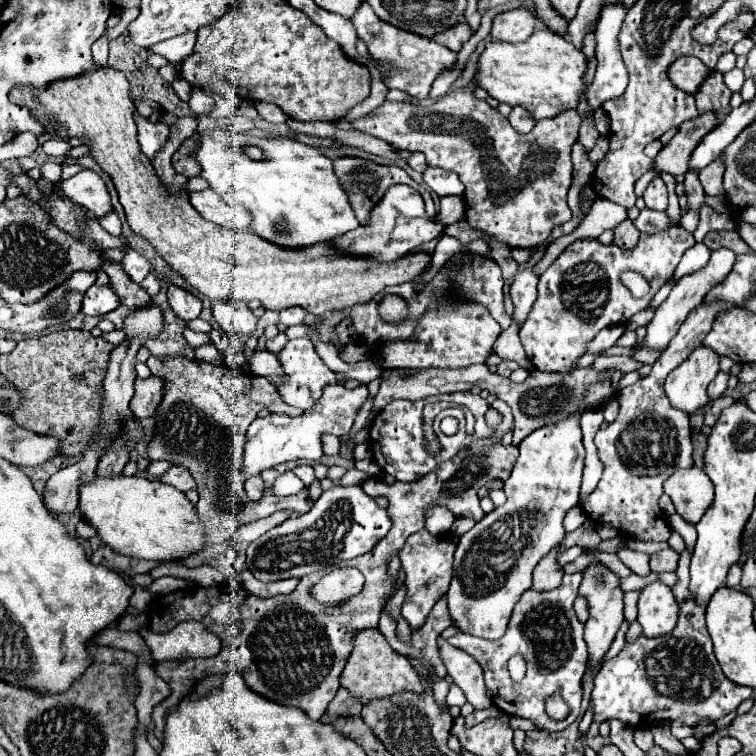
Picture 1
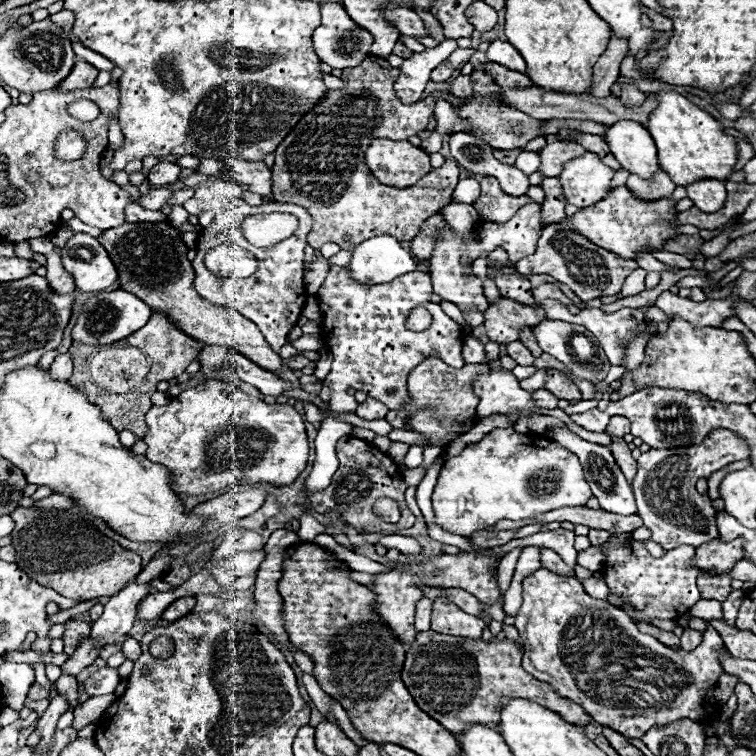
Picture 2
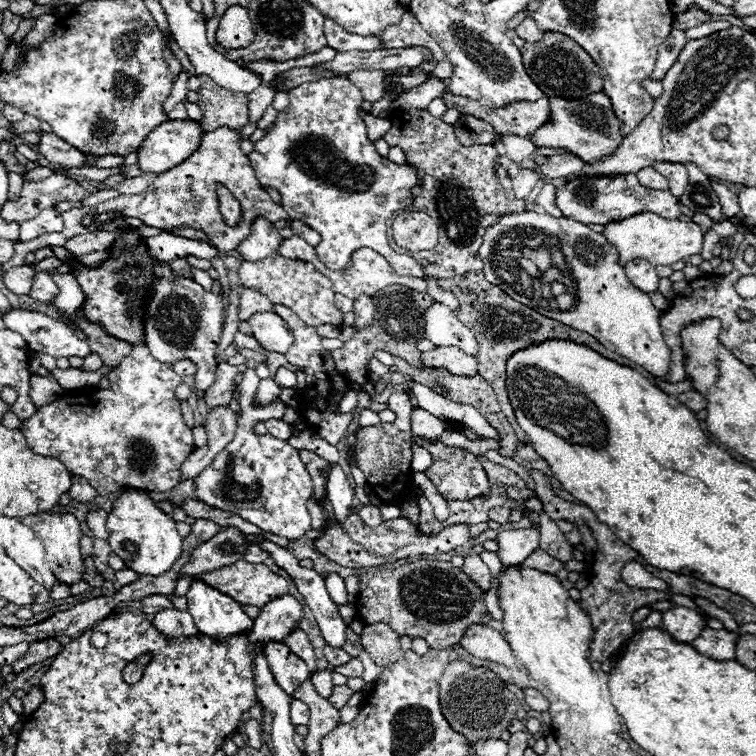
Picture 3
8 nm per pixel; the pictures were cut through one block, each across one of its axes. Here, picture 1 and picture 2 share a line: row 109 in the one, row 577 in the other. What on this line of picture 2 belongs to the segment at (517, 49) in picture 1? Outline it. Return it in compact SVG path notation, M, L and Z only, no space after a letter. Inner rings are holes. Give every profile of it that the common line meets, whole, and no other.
M538 568L536 572L528 574L522 580L522 606L514 618L516 618L514 626L518 628L520 640L524 644L524 668L538 680L552 684L560 696L580 704L584 712L592 716L592 720L620 732L626 738L642 738L652 726L670 724L682 718L690 718L698 724L700 722L704 724L708 720L708 710L710 716L716 716L720 712L720 702L718 700L712 702L710 696L714 696L714 688L722 676L722 664L718 660L718 654L722 654L724 642L712 626L704 630L702 644L692 652L684 652L680 648L678 650L666 648L652 636L638 632L636 622L632 622L632 618L622 608L612 606L606 600L594 600L592 596L586 596L580 580L560 576L546 568ZM624 680L632 682L634 690L630 692L648 686L650 694L654 696L654 704L640 708L638 704L634 704L634 698L628 700L628 696L636 696L636 694L622 690Z

